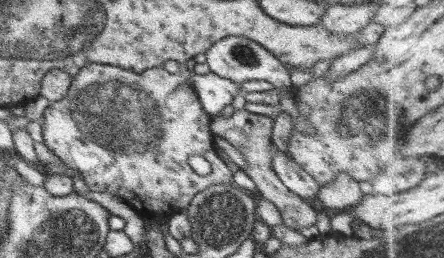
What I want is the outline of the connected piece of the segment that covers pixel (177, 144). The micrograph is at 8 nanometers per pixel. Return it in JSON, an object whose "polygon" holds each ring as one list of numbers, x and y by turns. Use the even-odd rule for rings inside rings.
{"polygon":[[88,63,84,69,80,69,80,73,73,79,72,85,66,94,66,98,60,99,59,102,52,102,50,106,44,110,42,119,42,133,45,141,44,145,60,158,68,167,83,173,84,181,90,191,107,191,122,199,125,203,133,207,142,218,150,219,160,218,162,216,172,216,174,213,190,208,192,198,201,191,204,191,211,185,233,184,233,172,228,168,217,153,217,148,210,131,210,122,212,116,203,109,200,103,197,91,190,85,190,78,195,75,194,71,187,69,181,64,180,71,176,71,174,75,168,74,164,69,148,70,144,74,133,74,132,71,124,71,120,67,100,63],[190,155,202,155,206,161,210,162,211,171,207,175,199,175,188,164]]}

